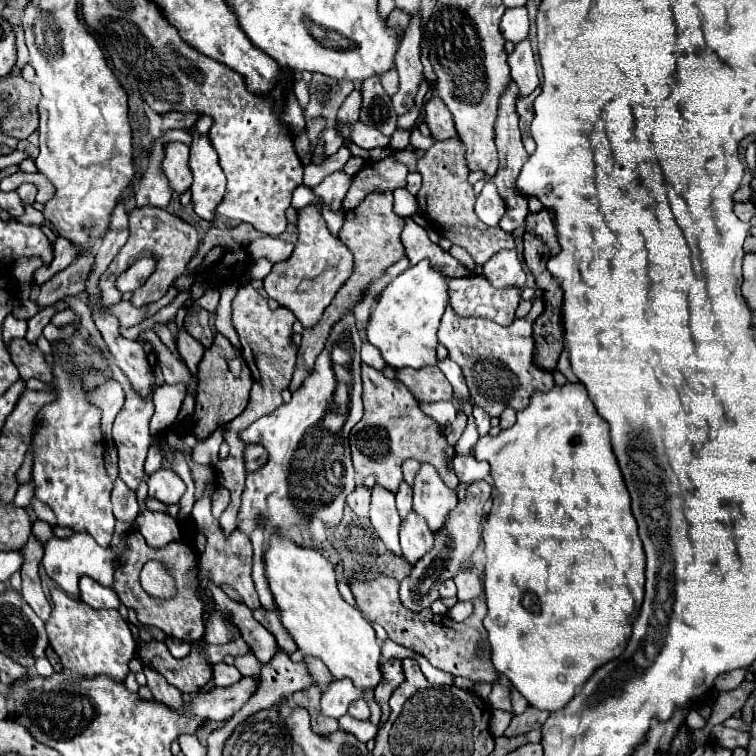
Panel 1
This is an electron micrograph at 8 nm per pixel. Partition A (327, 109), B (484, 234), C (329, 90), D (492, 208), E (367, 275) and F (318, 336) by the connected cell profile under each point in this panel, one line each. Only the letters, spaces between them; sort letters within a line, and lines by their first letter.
A C
B
D
E F

